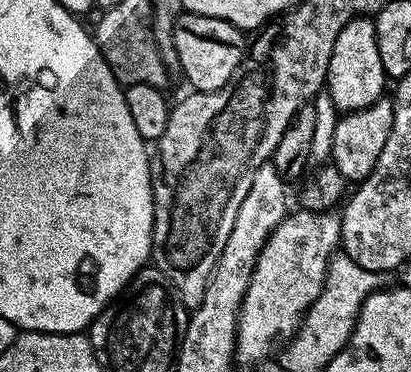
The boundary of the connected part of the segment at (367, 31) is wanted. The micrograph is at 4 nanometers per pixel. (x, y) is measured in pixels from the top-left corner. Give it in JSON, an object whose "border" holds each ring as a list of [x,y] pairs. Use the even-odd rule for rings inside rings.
{"border":[[[360,18],[351,20],[337,34],[337,42],[333,42],[333,54],[329,58],[329,70],[327,71],[327,82],[325,90],[333,98],[335,107],[340,113],[356,112],[362,108],[369,107],[373,102],[377,102],[383,95],[383,87],[389,84],[389,77],[381,66],[381,53],[377,51],[377,30],[375,29],[374,19]]]}

